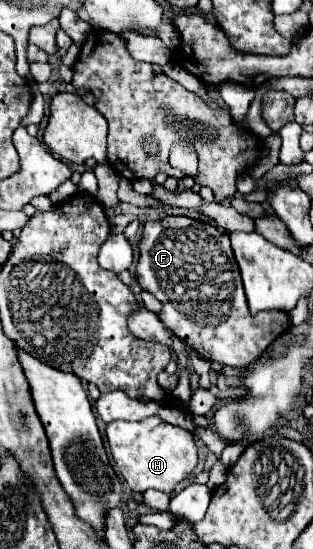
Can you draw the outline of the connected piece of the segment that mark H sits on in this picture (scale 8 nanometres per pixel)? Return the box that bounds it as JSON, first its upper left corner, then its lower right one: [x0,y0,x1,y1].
[106,415,198,493]

